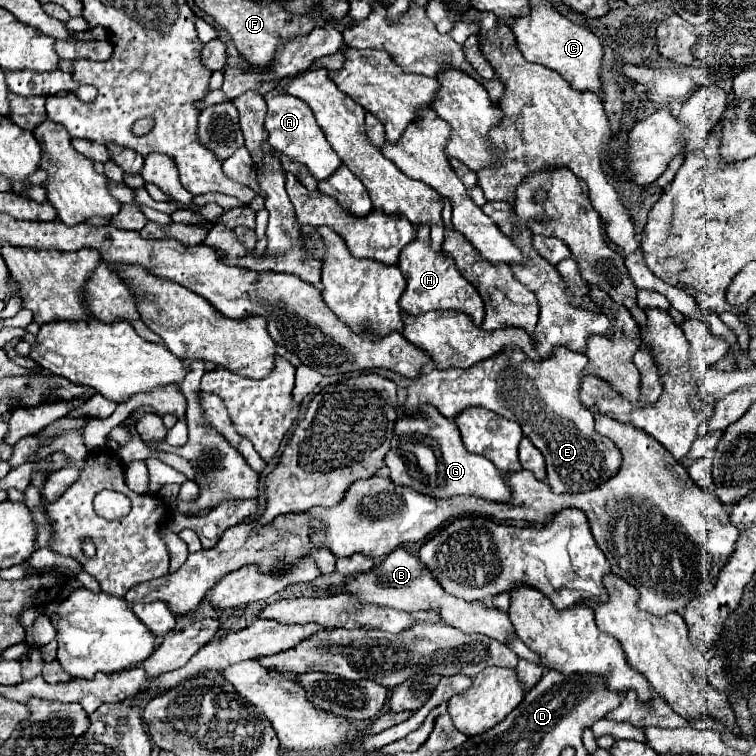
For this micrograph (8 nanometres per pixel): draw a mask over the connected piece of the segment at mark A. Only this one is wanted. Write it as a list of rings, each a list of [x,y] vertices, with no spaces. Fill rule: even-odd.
[[[268,92],[264,98],[268,104],[268,114],[266,114],[266,122],[264,122],[264,130],[268,134],[268,144],[278,154],[286,154],[292,162],[304,164],[318,182],[332,176],[342,166],[342,160],[328,144],[328,140],[322,132],[322,128],[318,126],[310,106],[306,102],[302,102],[300,98],[294,98],[288,94]]]

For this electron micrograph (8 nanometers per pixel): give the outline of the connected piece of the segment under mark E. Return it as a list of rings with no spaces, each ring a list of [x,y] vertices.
[[[518,348],[504,350],[470,368],[434,368],[420,374],[406,388],[406,400],[396,408],[396,414],[420,414],[426,404],[434,406],[446,418],[456,418],[462,410],[472,406],[492,410],[506,420],[518,422],[522,432],[544,454],[552,492],[586,492],[610,480],[622,466],[620,450],[594,430],[594,412],[580,400],[580,386],[586,368],[586,354],[570,352],[568,348],[558,348],[542,362],[524,360],[524,352]]]

